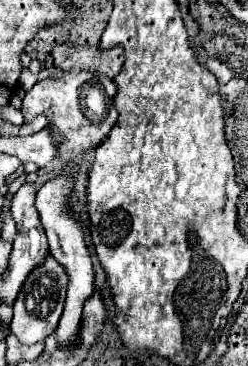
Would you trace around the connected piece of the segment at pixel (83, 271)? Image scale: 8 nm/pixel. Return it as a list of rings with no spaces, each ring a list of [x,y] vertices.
[[[58,177],[50,183],[46,183],[38,193],[36,193],[36,207],[42,219],[42,227],[46,229],[48,245],[50,245],[50,255],[64,267],[68,275],[68,293],[66,293],[66,303],[64,303],[64,313],[60,317],[58,329],[56,329],[56,341],[58,347],[70,349],[78,343],[78,333],[80,333],[80,321],[82,321],[82,309],[88,297],[94,293],[94,271],[92,271],[92,261],[90,253],[84,243],[82,227],[74,219],[72,211],[66,207],[66,201],[72,193],[72,183],[64,177]]]

